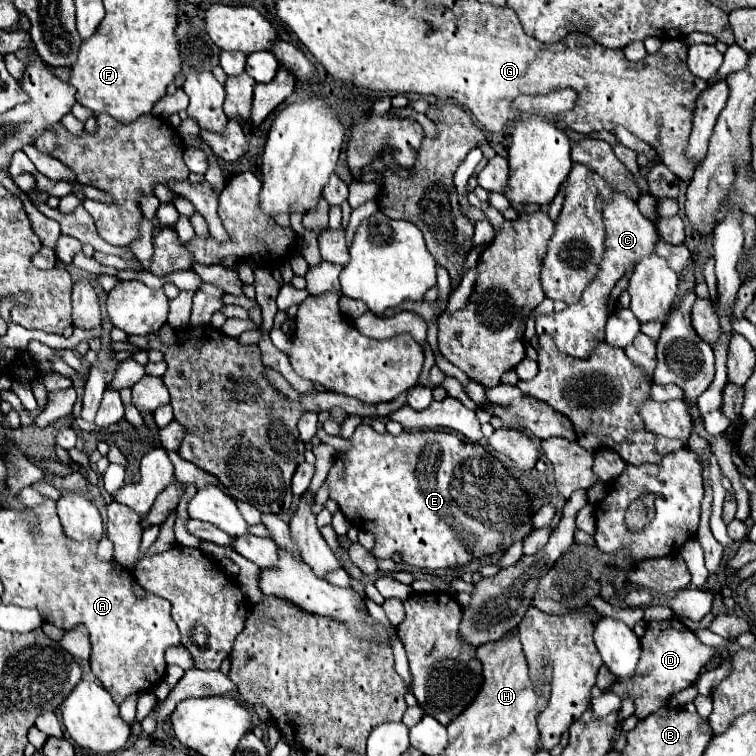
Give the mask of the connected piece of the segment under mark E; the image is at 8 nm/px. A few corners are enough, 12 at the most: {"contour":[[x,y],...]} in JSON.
{"contour":[[357,426],[325,482],[378,559],[453,568],[533,530],[481,444]]}

